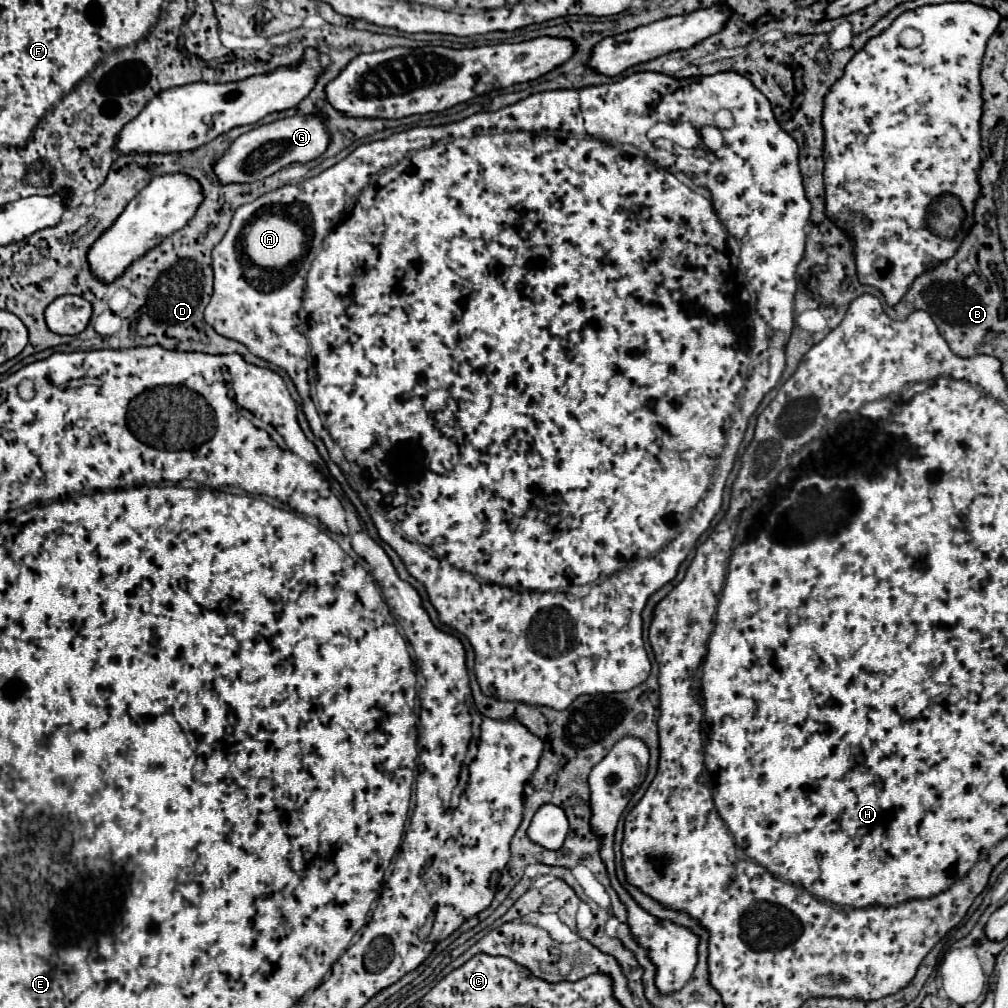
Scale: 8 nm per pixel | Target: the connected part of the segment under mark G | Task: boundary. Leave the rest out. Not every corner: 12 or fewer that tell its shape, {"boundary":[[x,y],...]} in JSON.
{"boundary":[[293,115],[237,137],[221,185],[255,183],[329,143],[321,117]]}

